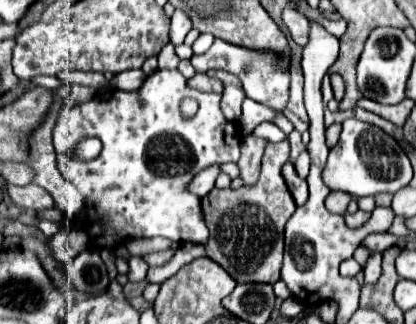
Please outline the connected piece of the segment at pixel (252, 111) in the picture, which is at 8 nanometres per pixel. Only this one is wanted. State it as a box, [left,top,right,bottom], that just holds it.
[237,98,293,136]

